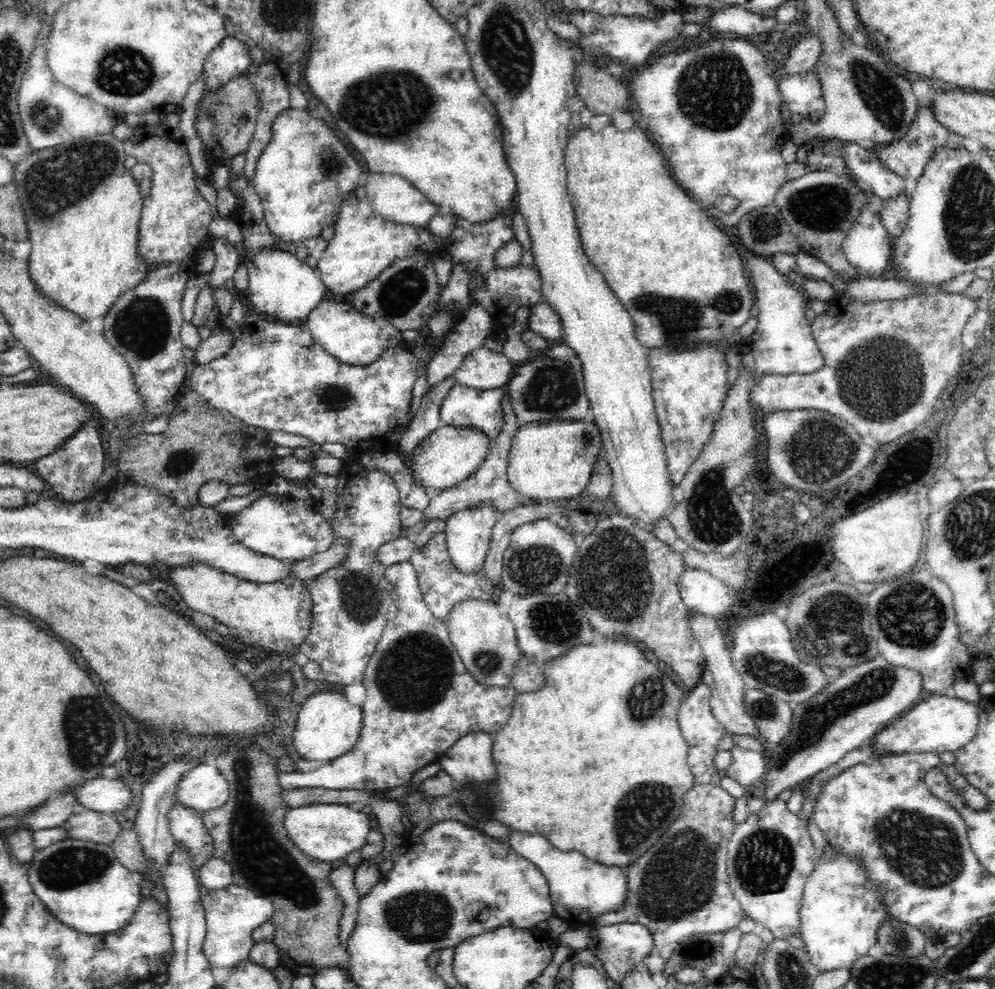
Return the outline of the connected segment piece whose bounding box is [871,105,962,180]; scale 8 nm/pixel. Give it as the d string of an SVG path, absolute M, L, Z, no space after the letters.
M928 105L921 107L916 116L916 120L912 123L911 130L904 139L900 139L890 146L872 146L872 151L878 155L878 161L882 161L888 169L896 173L898 176L908 176L908 178L920 178L921 173L924 172L925 164L929 161L929 157L933 155L933 150L941 145L962 146L960 135L944 128L936 120L933 111L930 111Z

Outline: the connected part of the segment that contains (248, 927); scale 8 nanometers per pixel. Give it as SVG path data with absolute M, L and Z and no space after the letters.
M203 884L197 885L200 901L205 910L206 934L202 952L213 967L235 967L240 960L248 959L254 944L252 930L270 921L273 915L273 903L267 897L258 896L248 888L230 884L220 890L206 889Z

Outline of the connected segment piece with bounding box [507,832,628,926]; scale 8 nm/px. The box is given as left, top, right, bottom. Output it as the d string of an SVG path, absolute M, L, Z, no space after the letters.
M511 832L507 842L524 858L532 861L549 885L555 914L566 923L585 925L591 924L593 917L600 913L616 909L625 900L628 892L628 866L606 866L584 857L580 851L564 852L552 846L546 838L536 834Z

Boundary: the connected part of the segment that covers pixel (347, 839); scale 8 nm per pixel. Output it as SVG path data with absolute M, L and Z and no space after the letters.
M307 804L285 810L284 827L292 842L311 859L332 862L366 845L371 818L345 804Z

